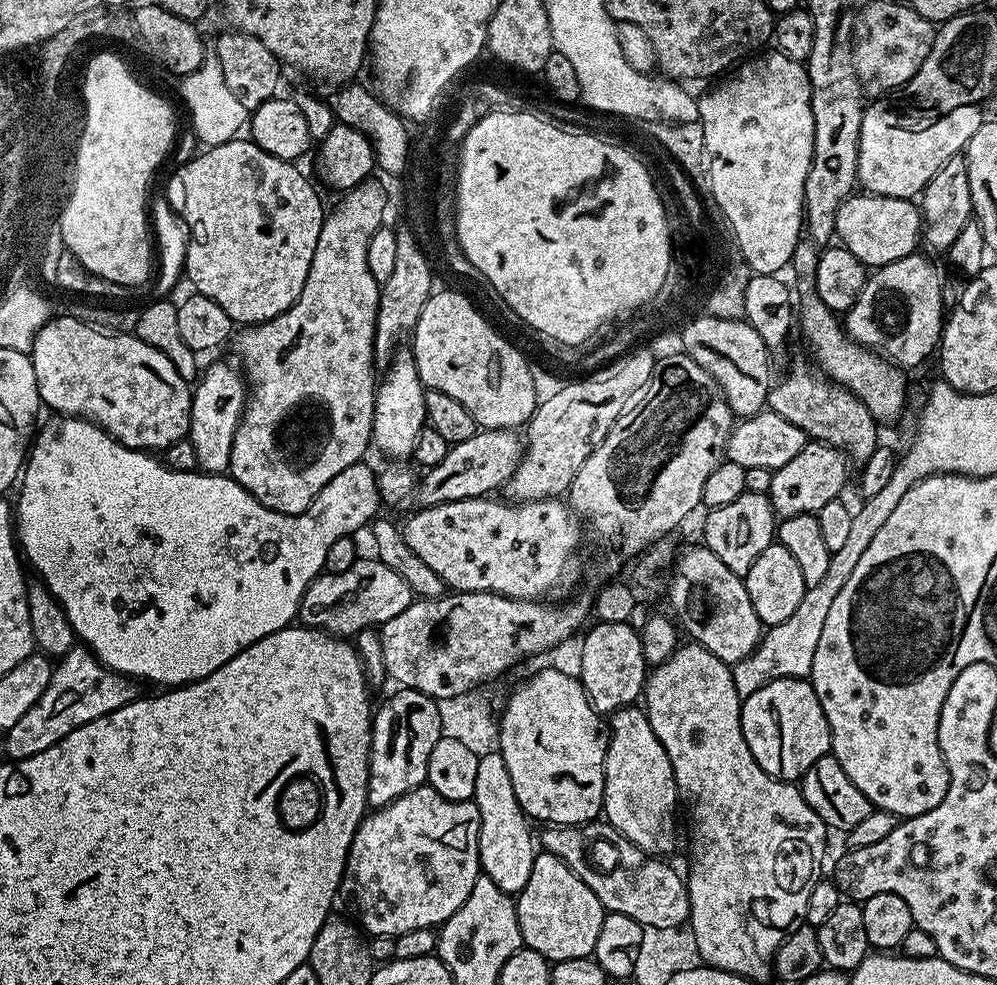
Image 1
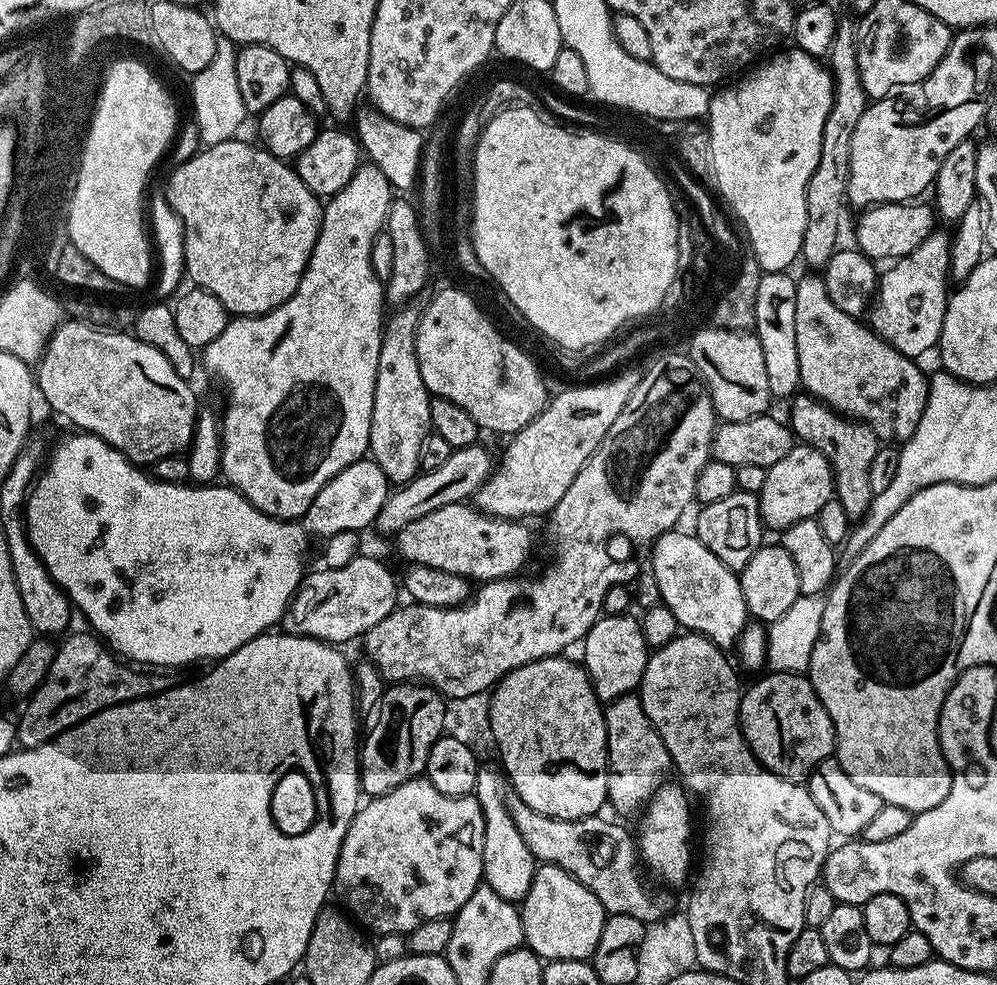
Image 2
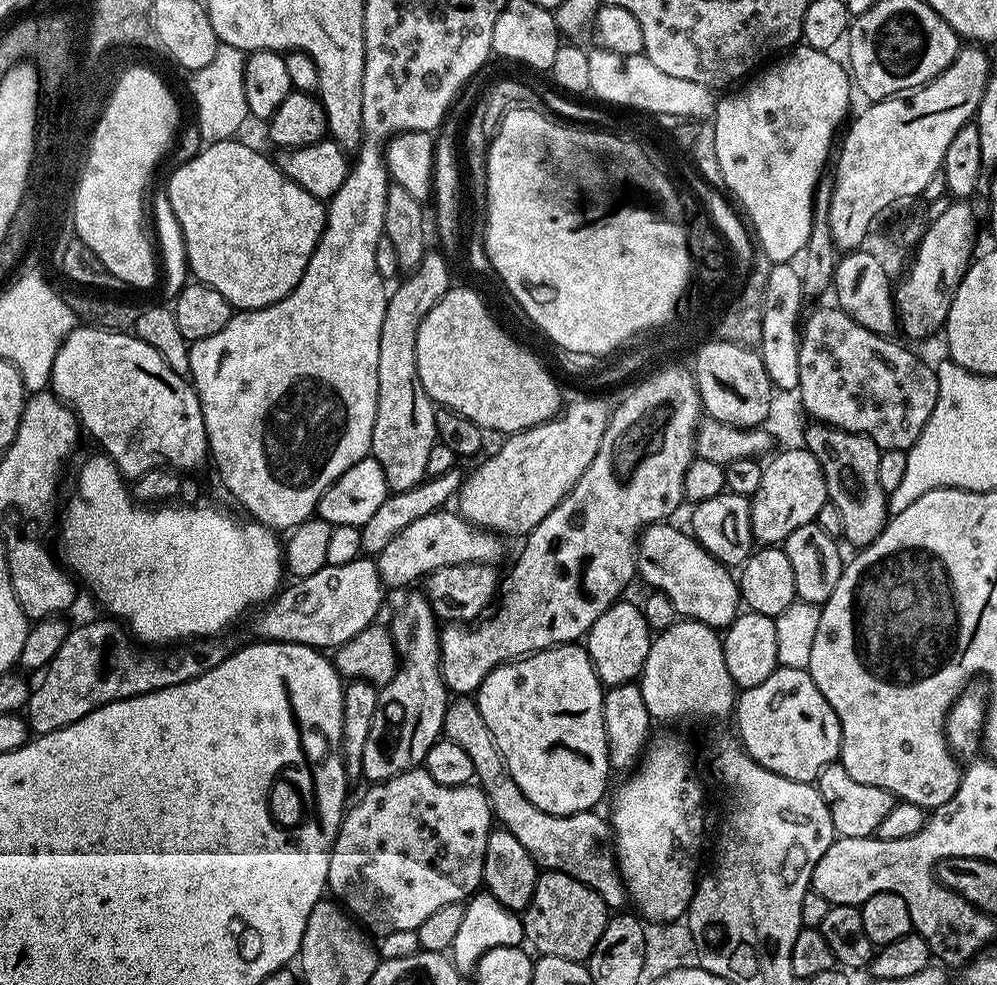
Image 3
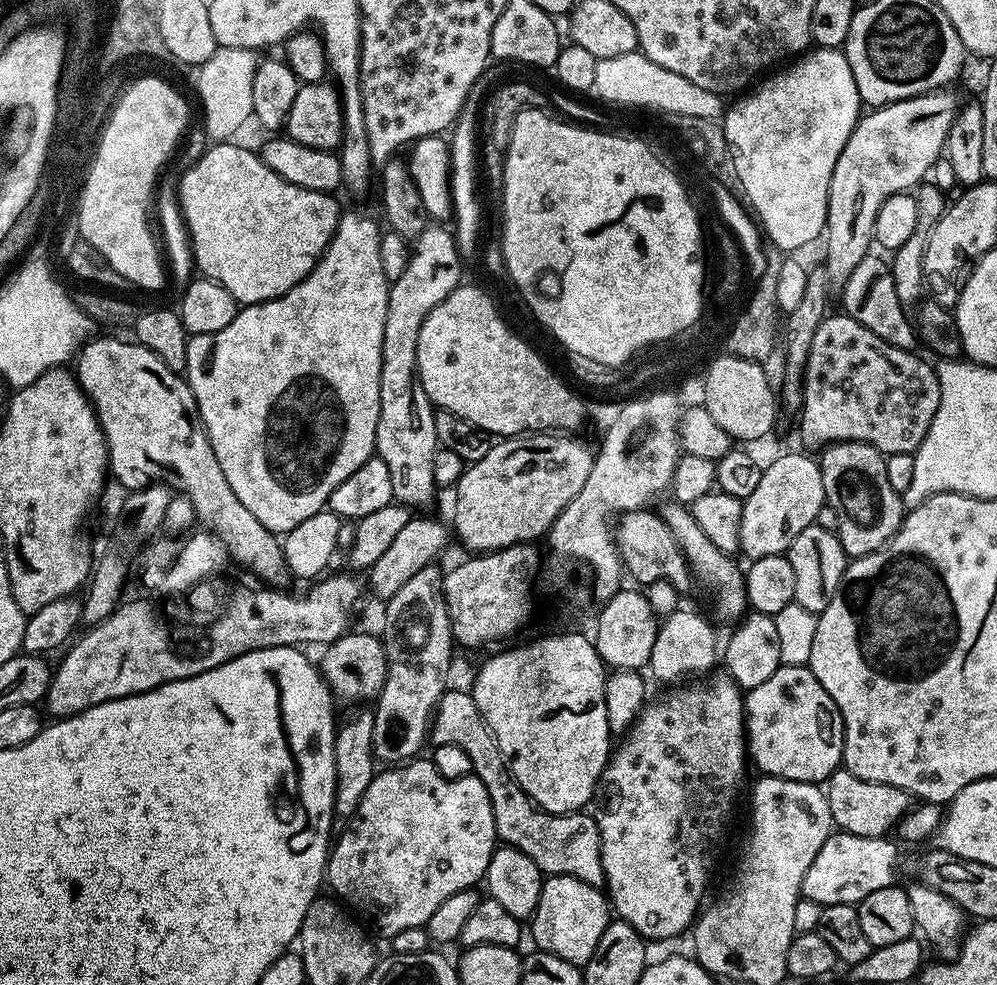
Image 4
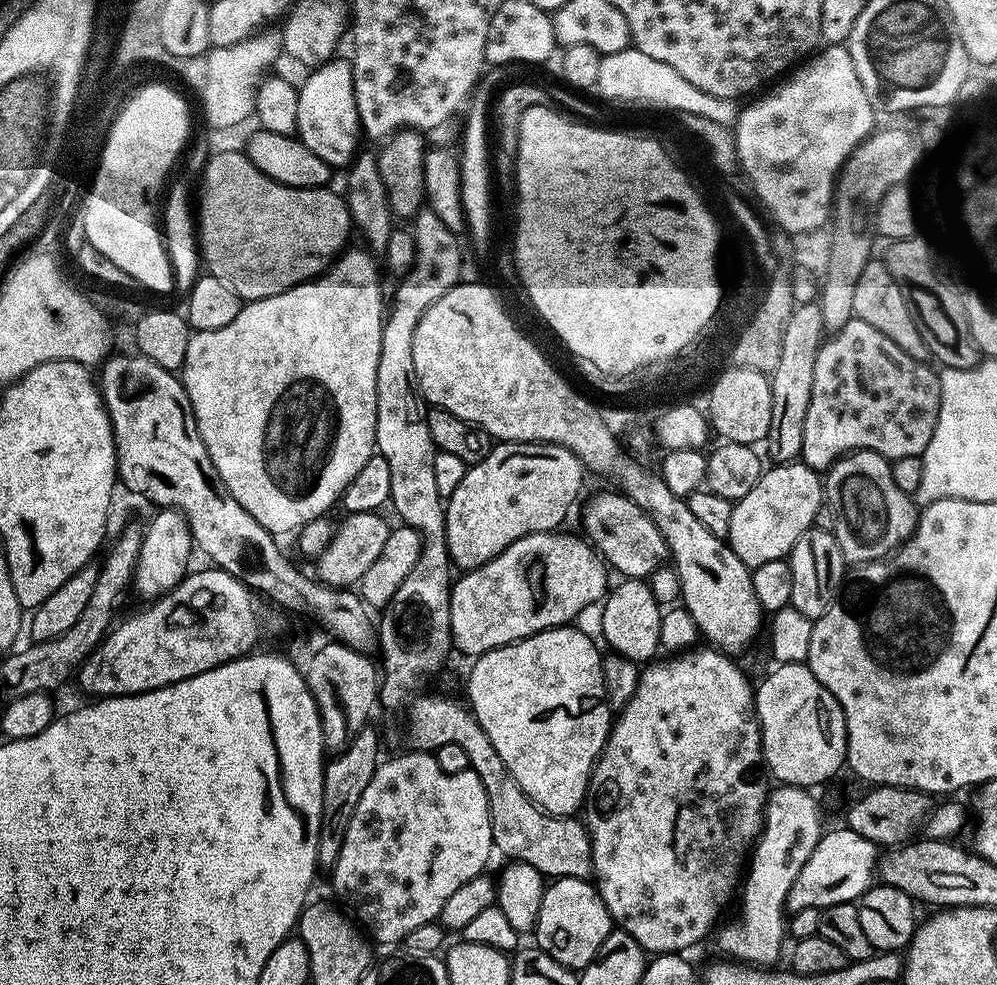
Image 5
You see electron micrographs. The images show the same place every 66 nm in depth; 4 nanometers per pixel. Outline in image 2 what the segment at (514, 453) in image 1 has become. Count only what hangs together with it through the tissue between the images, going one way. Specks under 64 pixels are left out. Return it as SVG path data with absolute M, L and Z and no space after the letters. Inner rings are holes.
M474 443L465 448L457 448L443 466L429 472L420 472L409 484L401 484L395 490L389 491L388 501L376 515L375 531L394 538L402 530L406 530L410 522L418 522L418 518L426 518L426 514L434 514L434 510L442 510L442 506L471 501L494 471L494 456L492 460L491 454L480 447L479 443Z

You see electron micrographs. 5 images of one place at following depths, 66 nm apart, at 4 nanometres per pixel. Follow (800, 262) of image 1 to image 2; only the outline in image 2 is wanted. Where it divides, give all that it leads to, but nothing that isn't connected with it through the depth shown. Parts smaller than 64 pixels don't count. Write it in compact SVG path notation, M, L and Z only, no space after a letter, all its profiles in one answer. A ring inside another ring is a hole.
M808 274L812 276L799 277L796 280L796 297L794 303L797 308L794 309L794 338L798 342L798 370L800 371L800 388L807 395L812 396L816 400L821 400L827 408L833 408L834 411L840 413L841 416L848 417L849 420L855 420L859 423L870 426L870 430L874 430L877 440L881 442L891 442L893 445L903 445L905 440L909 440L914 434L914 430L918 430L918 422L924 413L926 406L926 398L928 397L928 381L929 377L924 376L924 372L919 368L917 361L910 356L903 356L898 350L894 350L894 346L890 346L882 337L876 335L871 327L860 325L861 321L857 317L846 314L842 310L838 310L838 306L834 306L834 302L830 302L830 298L826 294L826 286L824 285L824 277L820 274Z

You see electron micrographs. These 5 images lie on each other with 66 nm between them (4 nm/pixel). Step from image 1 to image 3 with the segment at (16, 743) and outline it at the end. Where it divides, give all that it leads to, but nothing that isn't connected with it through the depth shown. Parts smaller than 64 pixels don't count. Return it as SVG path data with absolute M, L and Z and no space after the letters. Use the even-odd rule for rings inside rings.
M103 619L77 628L75 625L66 642L62 642L62 650L43 669L44 681L29 691L26 719L36 736L70 726L95 708L115 700L150 694L198 678L230 655L230 648L219 644L221 641L216 638L204 638L175 650L145 650L115 619Z

